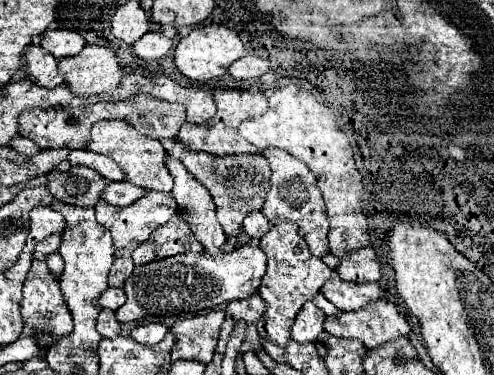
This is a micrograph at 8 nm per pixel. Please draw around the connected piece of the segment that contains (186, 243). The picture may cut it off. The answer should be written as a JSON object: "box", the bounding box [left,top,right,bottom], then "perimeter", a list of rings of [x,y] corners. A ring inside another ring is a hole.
{"box":[131,215,203,265],"perimeter":[[[173,215],[165,225],[157,227],[153,235],[133,251],[131,257],[135,265],[145,265],[149,261],[165,259],[185,251],[197,253],[203,251],[203,245],[195,239],[189,223],[185,223],[179,215]]]}

